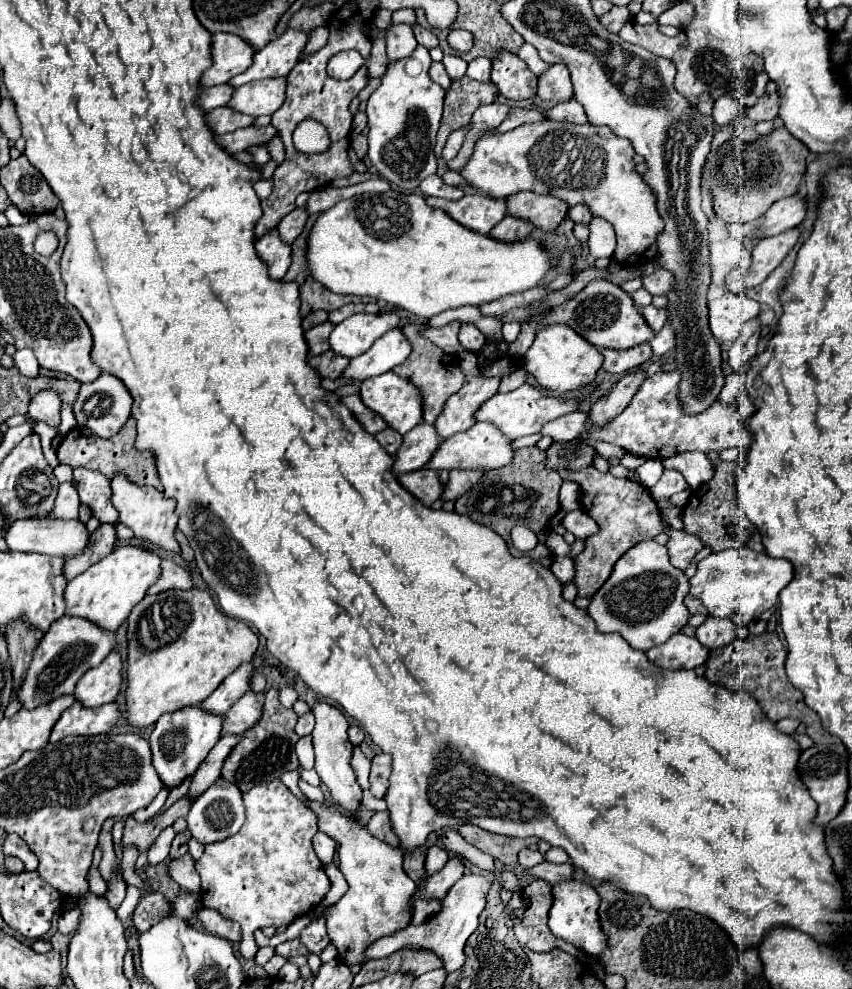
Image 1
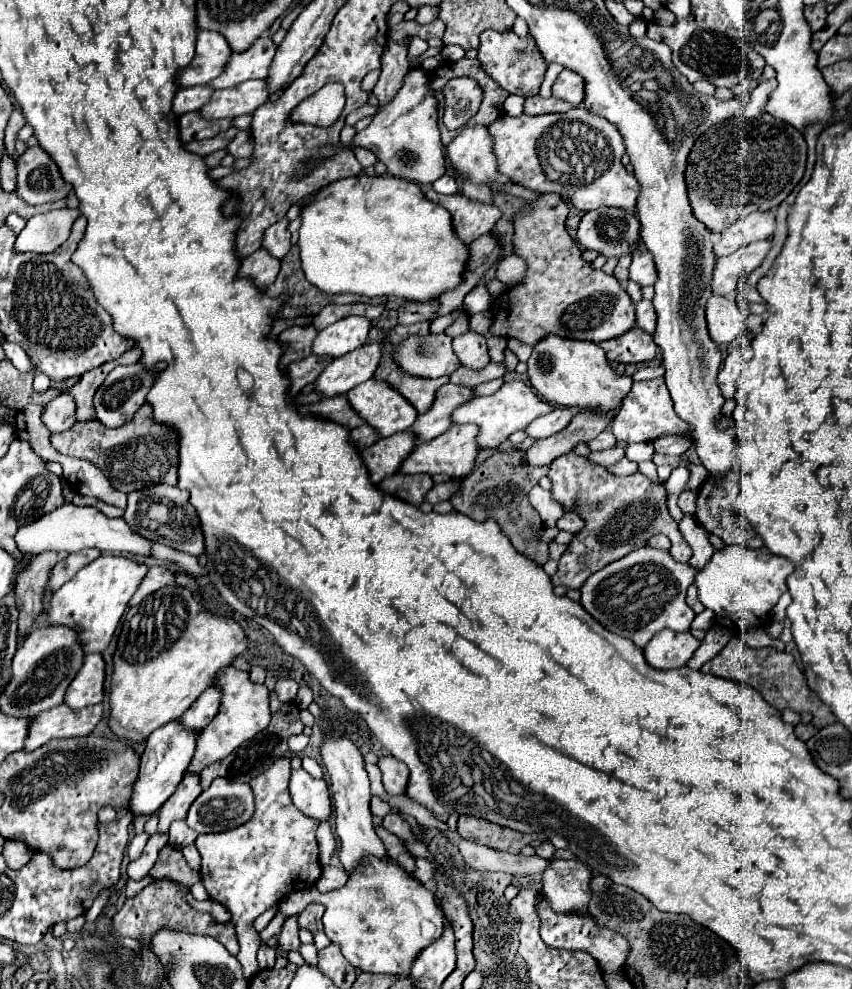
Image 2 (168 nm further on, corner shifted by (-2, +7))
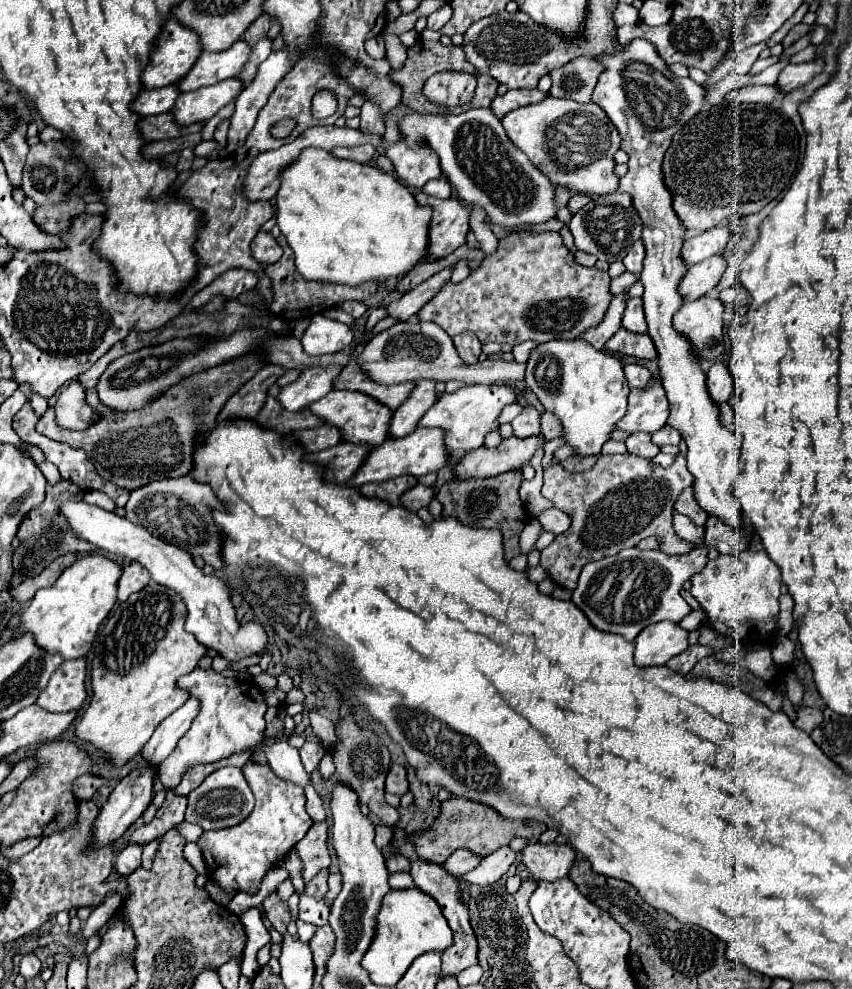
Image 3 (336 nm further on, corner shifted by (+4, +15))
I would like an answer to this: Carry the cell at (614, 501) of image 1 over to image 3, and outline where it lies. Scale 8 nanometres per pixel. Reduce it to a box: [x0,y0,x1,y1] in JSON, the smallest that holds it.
[540,454,694,589]

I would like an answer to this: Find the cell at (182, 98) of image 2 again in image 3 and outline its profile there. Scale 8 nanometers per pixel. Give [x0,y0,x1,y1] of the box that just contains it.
[132,85,182,117]

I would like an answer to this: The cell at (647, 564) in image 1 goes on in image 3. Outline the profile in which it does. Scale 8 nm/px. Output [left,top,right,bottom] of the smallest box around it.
[572,547,708,641]

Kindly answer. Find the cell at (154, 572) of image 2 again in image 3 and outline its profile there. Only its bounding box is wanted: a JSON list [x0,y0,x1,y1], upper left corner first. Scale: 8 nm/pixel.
[118,561,150,601]

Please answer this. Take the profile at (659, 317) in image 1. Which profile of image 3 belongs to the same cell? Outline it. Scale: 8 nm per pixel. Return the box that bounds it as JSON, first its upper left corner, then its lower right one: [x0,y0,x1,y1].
[622,297,646,333]

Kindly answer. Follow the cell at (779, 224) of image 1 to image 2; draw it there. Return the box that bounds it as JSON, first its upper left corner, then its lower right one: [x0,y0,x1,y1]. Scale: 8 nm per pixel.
[712,211,776,257]

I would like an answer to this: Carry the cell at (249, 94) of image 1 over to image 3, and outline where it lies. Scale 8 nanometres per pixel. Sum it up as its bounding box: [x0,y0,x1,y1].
[172,77,244,125]

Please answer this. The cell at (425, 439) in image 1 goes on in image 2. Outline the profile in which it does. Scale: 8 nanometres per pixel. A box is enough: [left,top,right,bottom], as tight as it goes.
[360,431,414,483]

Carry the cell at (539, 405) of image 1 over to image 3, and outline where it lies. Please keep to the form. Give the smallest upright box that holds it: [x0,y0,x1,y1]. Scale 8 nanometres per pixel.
[420,385,516,453]

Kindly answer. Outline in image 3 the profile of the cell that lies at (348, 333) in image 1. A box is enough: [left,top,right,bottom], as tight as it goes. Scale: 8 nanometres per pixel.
[302,313,354,355]

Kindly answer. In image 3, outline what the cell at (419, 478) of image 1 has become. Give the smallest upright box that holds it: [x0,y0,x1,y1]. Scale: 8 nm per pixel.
[360,475,418,505]

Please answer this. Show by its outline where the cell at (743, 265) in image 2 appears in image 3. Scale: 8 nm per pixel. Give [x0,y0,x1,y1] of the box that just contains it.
[680,255,726,301]

